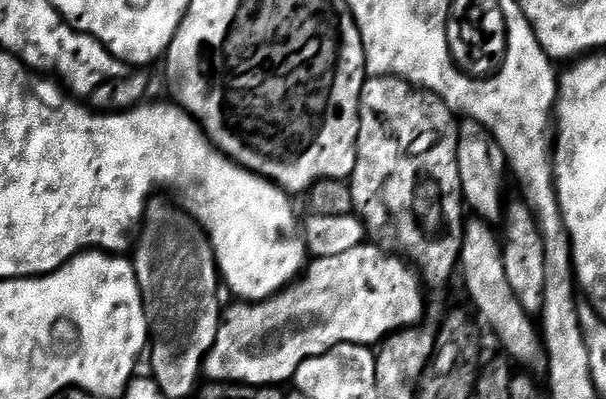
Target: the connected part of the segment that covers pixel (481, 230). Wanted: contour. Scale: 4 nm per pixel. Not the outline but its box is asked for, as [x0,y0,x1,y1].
[460,218,544,369]

